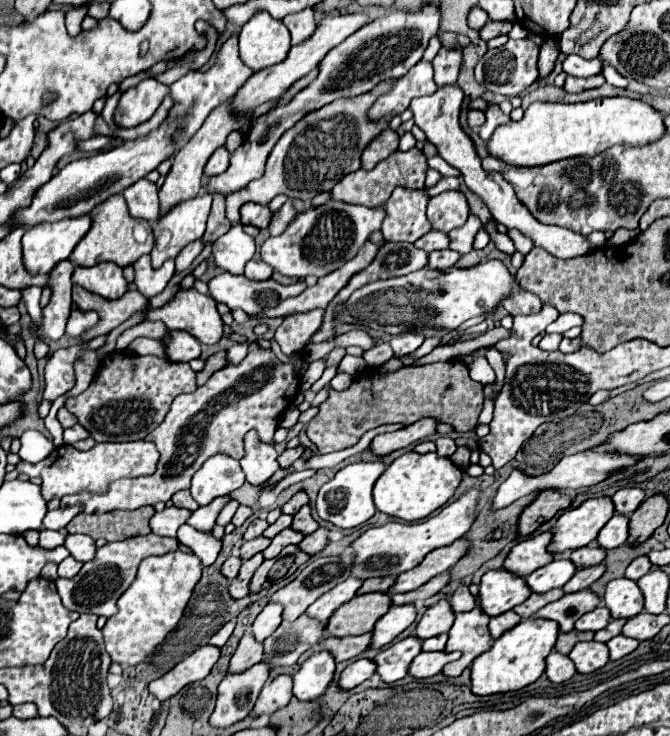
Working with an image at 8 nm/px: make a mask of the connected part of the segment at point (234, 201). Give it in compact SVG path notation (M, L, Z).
M394 79L384 81L376 85L372 93L358 95L358 99L338 99L336 103L330 103L328 107L322 107L320 111L306 115L302 123L296 123L296 127L288 129L272 149L266 161L264 175L256 181L250 181L244 189L230 193L226 197L226 217L230 219L230 223L240 223L240 207L248 201L268 205L276 195L310 201L318 193L330 191L344 175L360 169L360 155L364 147L372 141L372 137L376 137L382 129L388 127L386 121L368 123L368 107L374 103L376 97L388 91L392 83Z

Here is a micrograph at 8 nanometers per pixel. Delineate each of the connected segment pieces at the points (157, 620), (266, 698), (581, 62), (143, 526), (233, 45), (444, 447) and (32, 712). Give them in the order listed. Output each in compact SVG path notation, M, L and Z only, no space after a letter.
M180 549L160 557L148 557L140 563L136 579L118 599L118 613L110 617L102 629L106 651L114 663L136 665L166 639L166 635L178 625L200 573L200 559L194 553L184 553Z
M278 675L274 681L268 681L252 709L252 715L272 715L274 711L288 705L292 699L292 677Z
M568 55L564 61L564 71L572 77L592 77L592 75L600 75L602 73L602 61L596 59L580 59L578 55Z
M140 507L134 511L108 511L104 515L78 515L68 527L68 533L86 533L92 539L104 537L106 541L124 541L136 535L148 535L148 521L154 515L154 507Z
M230 37L222 43L220 47L220 53L218 53L218 61L216 65L210 69L210 71L190 71L186 73L184 77L180 77L176 83L172 83L170 87L170 93L174 97L174 107L170 109L168 117L178 117L182 115L186 119L186 125L184 129L174 137L174 143L176 143L176 149L184 147L188 143L188 139L196 133L198 127L202 127L204 119L208 117L208 113L218 107L220 103L228 101L230 97L236 95L236 91L252 77L252 69L246 67L240 57L238 57L238 39L236 37Z
M440 437L436 441L436 455L438 457L450 457L456 451L456 443L450 437Z
M32 703L16 705L16 707L14 707L14 717L16 717L16 719L34 719L34 717L38 717L36 705L32 705Z

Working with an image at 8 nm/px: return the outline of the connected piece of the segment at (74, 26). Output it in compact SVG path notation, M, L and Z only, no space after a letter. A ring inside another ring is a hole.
M72 7L66 11L66 29L70 35L78 35L82 31L80 23L86 17L86 13L88 13L86 7Z

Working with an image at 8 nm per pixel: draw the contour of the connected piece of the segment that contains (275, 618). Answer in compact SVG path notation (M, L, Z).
M274 601L264 607L264 611L256 617L256 621L252 625L252 633L256 635L256 639L264 641L268 635L272 635L276 631L276 627L280 627L282 611L284 611L284 607Z

